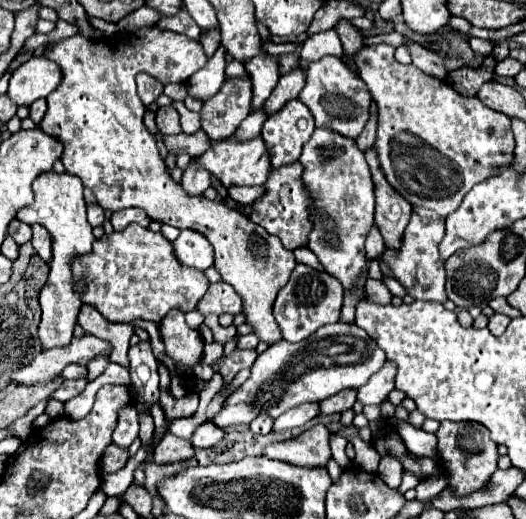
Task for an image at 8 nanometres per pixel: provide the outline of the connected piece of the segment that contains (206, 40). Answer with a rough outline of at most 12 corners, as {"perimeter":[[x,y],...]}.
{"perimeter":[[220,29],[202,31],[200,43],[208,57],[220,47]]}

